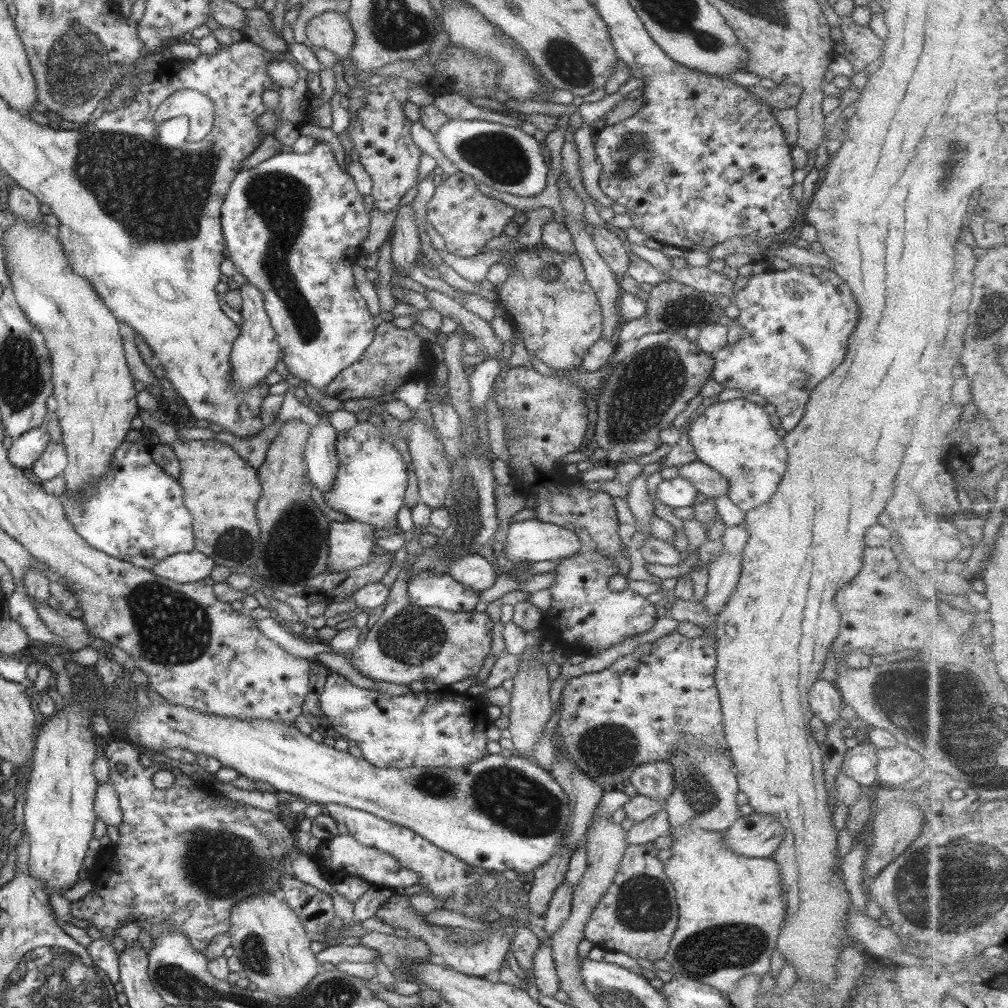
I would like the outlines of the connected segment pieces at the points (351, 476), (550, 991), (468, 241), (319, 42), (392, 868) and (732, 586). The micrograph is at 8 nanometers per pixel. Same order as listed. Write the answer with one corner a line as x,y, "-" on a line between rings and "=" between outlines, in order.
366,421
337,433
339,470
333,486
323,492
325,502
352,520
376,525
378,530
396,527
396,518
404,504
404,493
408,486
408,473
400,453
385,440
379,428
=
540,941
538,950
532,957
532,966
533,980
536,982
540,994
553,997
561,988
551,946
=
459,170
435,186
435,193
427,206
427,220
444,238
446,251
462,258
472,258
482,253
489,240
502,236
508,219
520,219
512,206
487,197
476,184
473,176
=
328,11
316,15
305,30
308,39
318,48
331,50
339,60
351,55
355,32
346,15
=
343,833
330,840
322,841
312,858
329,873
334,874
344,868
348,876
357,876
364,882
368,882
371,887
391,888
397,891
398,889
418,885
418,881
420,881
420,876
416,872
410,872
409,868
401,867
396,857
381,850
364,846
350,834
=
722,555
709,565
707,592
700,602
709,614
718,615
737,588
742,568
742,555

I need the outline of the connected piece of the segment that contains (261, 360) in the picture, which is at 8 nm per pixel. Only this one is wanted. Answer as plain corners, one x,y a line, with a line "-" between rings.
250,283
240,286
238,290
243,300
241,314
242,326
240,326
240,336
236,338
233,349
230,353
231,380
237,388
241,390
250,390
254,388
261,380
263,381
268,374
271,374
281,358
280,346
277,342
276,332
274,332
270,318
263,306
263,295

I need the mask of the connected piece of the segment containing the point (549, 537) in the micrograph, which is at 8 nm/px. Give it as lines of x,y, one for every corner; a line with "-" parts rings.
527,519
514,522
509,526
509,533
504,546
507,559
511,562
530,561
544,562
544,560
560,560
570,558
583,550
578,535
569,528
558,526
549,522
540,522
536,519

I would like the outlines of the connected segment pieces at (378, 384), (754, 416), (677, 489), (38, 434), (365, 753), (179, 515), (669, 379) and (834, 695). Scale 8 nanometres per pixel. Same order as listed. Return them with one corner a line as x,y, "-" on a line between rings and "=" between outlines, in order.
381,320
377,324
372,344
364,351
364,354
352,365
341,370
323,390
324,395
338,399
342,402
348,400
360,400
363,398
379,399
386,395
394,394
401,386
408,382
416,381
417,378
427,376
431,370
435,370
436,361
433,359
432,351
428,350
428,343
417,336
413,329
402,331
391,321
=
734,398
711,405
693,420
688,431
696,460
729,480
727,496
747,514
768,502
786,470
788,455
770,417
758,404
=
684,477
665,480
657,487
654,494
658,503
664,503
672,508
686,508
693,506
699,490
=
44,422
28,433
15,438
15,443
9,448
11,463
19,469
30,468
49,445
47,423
=
337,672
328,675
324,688
321,690
320,708
325,720
334,730
353,740
355,746
362,751
362,757
378,769
391,767
392,769
444,770
444,768
460,768
472,764
486,756
490,756
486,736
486,728
492,722
486,714
485,703
479,698
476,691
461,694
450,692
447,689
427,692
415,687
411,694
392,696
374,689
356,687
346,677
=
146,435
135,442
124,441
113,454
109,471
95,479
93,485
83,492
83,498
74,500
67,492
59,496
69,522
89,546
149,571
173,554
194,550
192,514
184,506
184,490
176,478
168,476
160,465
154,463
150,455
151,447
150,439
=
674,332
646,334
638,339
631,355
618,361
607,376
602,395
596,400
587,396
585,400
589,410
589,424
586,425
596,426
595,439
598,446
608,451
605,463
616,467
621,463
630,462
630,459
636,456
664,451
665,446
660,439
660,432
664,428
670,428
675,418
686,410
690,400
700,394
702,387
711,379
714,367
714,354
703,352
694,341
682,338
=
820,678
812,686
808,698
813,716
817,716
827,726
841,718
843,698
834,683

